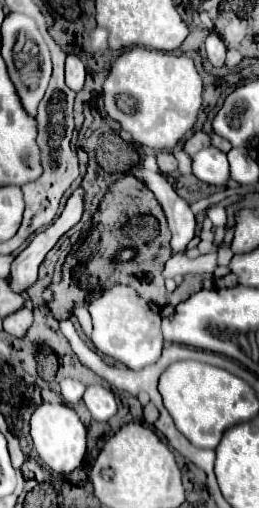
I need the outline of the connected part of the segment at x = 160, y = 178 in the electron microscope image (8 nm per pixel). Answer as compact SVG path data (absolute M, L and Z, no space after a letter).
M139 165L133 167L131 173L133 173L133 177L145 181L145 185L157 195L157 201L161 203L161 207L167 215L167 221L169 221L169 229L173 233L170 243L171 251L185 253L187 245L195 237L195 227L197 227L195 213L191 211L189 203L173 191L171 183L167 181L167 177L163 173L153 173Z

